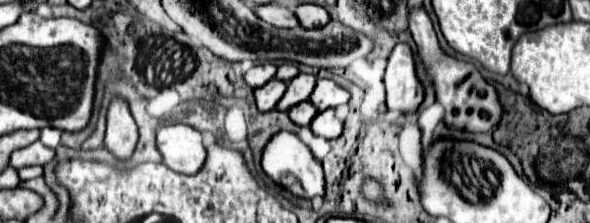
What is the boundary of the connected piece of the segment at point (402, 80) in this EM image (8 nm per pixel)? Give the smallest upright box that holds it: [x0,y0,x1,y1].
[386,43,424,111]

